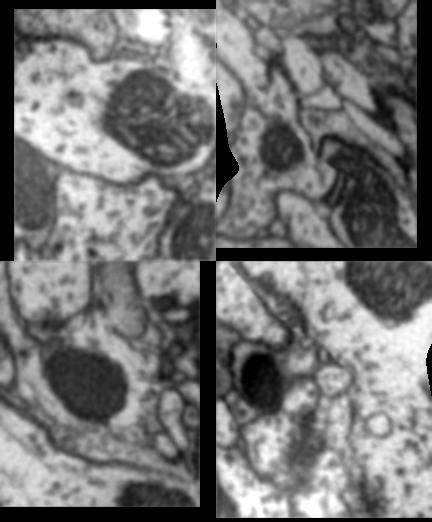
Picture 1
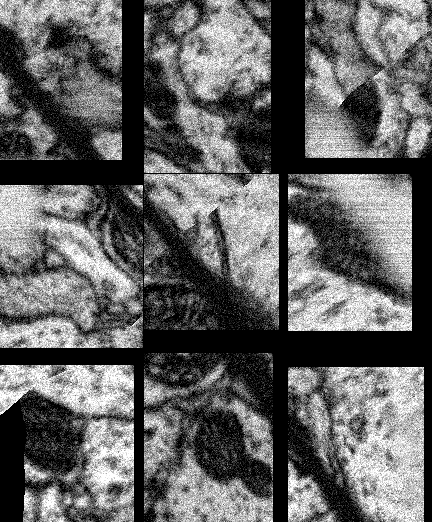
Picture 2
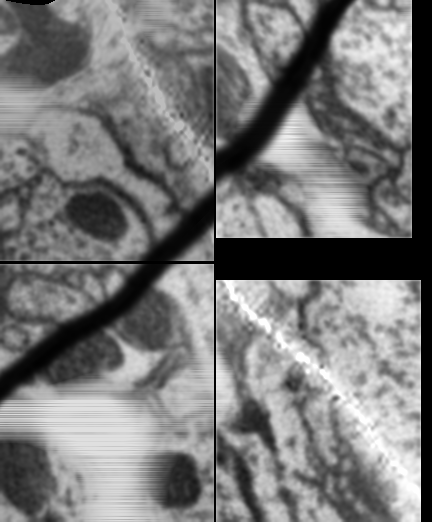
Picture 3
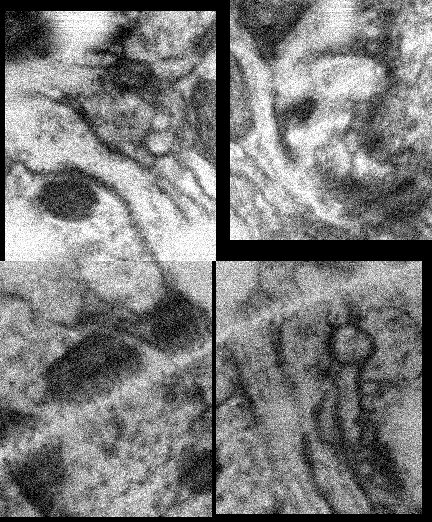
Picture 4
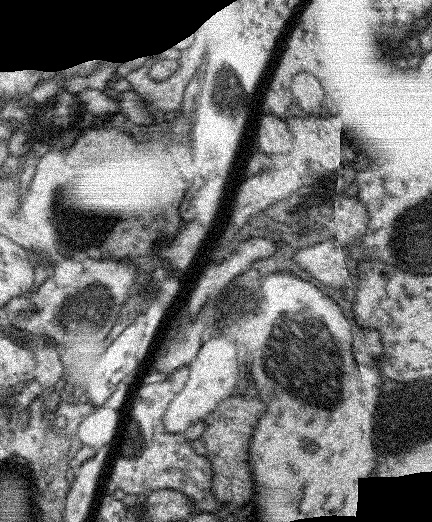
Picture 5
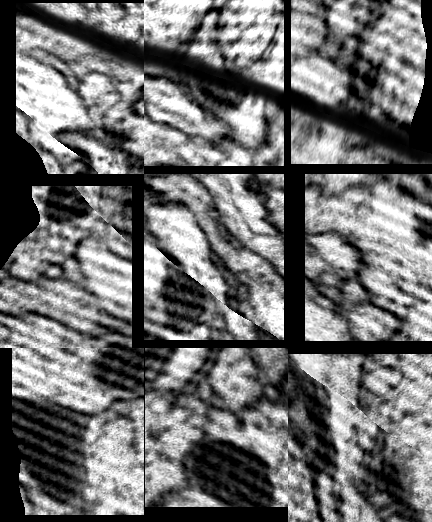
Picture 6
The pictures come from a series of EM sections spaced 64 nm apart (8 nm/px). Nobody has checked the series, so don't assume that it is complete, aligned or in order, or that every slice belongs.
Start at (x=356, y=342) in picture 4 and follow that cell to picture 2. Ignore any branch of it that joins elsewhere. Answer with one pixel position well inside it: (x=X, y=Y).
(x=298, y=381)

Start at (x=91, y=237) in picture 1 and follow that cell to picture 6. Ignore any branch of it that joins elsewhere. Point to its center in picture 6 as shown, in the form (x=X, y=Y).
(x=135, y=452)

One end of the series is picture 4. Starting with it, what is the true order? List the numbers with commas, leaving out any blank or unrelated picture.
4, 3, 6, 5, 1, 2

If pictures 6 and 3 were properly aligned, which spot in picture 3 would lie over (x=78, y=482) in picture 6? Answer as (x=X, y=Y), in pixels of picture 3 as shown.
(x=43, y=489)

